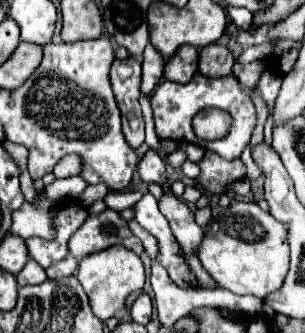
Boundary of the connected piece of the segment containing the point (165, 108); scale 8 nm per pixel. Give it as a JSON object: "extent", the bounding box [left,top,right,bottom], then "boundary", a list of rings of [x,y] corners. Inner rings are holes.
{"extent":[150,74,256,160],"boundary":[[[194,74],[192,82],[188,84],[174,84],[164,80],[152,94],[150,98],[152,104],[152,112],[154,112],[154,122],[156,122],[156,134],[160,138],[168,138],[168,140],[176,140],[176,142],[190,142],[196,146],[202,146],[210,152],[216,152],[218,156],[226,158],[226,160],[236,160],[240,158],[242,150],[248,146],[252,130],[256,126],[256,112],[254,112],[254,104],[250,100],[250,96],[246,94],[246,90],[240,86],[238,78],[234,74],[224,76],[224,78],[206,78],[202,74]],[[204,108],[220,108],[224,112],[228,112],[232,116],[232,126],[228,130],[228,134],[220,140],[208,142],[208,140],[200,140],[194,130],[192,130],[192,118],[198,110]]]}

